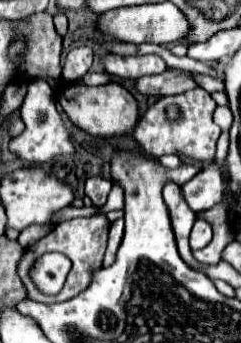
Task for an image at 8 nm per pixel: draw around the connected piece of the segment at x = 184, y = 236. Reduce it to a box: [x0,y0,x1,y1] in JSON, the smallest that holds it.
[164,181,202,269]

